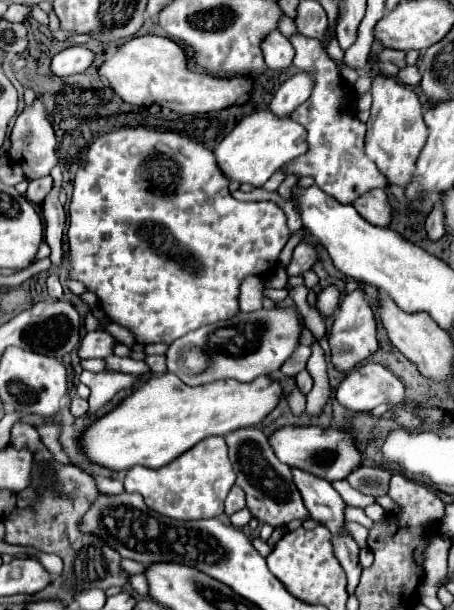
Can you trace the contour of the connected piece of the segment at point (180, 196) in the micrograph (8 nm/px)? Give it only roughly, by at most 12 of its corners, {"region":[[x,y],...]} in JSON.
{"region":[[120,128],[80,164],[70,278],[138,342],[238,312],[290,232],[214,156]]}

